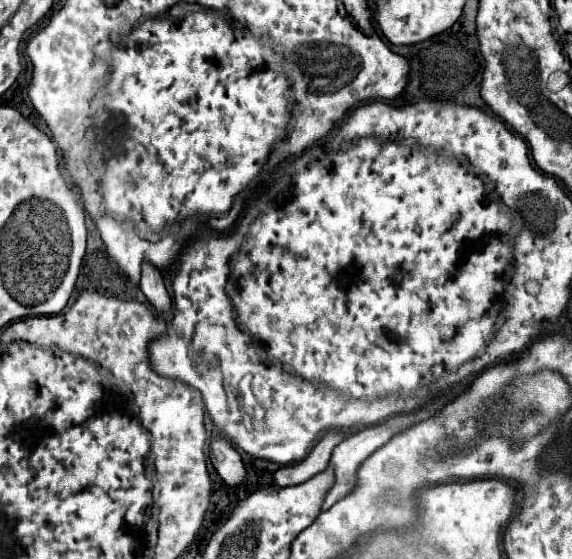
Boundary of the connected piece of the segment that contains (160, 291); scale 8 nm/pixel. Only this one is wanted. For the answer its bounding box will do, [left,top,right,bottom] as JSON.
[140,263,172,313]

